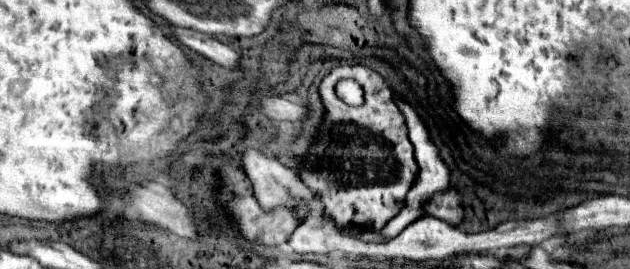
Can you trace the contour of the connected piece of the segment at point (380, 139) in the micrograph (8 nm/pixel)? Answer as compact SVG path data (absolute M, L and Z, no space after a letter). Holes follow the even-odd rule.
M360 62L332 68L320 82L318 92L326 114L308 154L298 162L298 178L324 202L324 214L340 230L364 226L370 232L378 232L406 206L406 196L418 176L406 120L394 104L386 80ZM342 78L352 78L364 88L362 106L348 106L334 94L334 86Z

